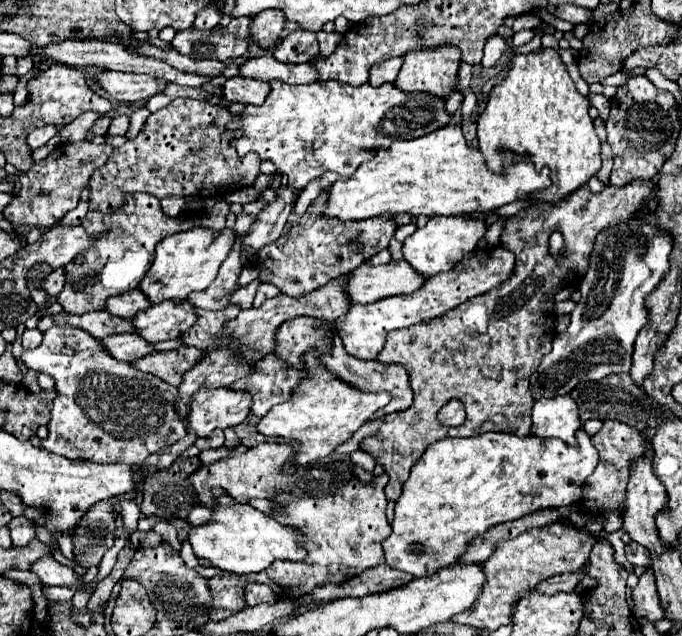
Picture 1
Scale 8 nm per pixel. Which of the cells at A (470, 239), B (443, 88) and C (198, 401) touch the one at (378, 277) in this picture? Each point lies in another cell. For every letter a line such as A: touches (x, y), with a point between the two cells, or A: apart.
A: touches (413, 268)
B: apart
C: apart

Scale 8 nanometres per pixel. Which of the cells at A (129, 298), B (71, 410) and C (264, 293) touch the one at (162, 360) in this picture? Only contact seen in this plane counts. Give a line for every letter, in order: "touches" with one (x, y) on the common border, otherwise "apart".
A: apart
B: touches (152, 374)
C: apart

